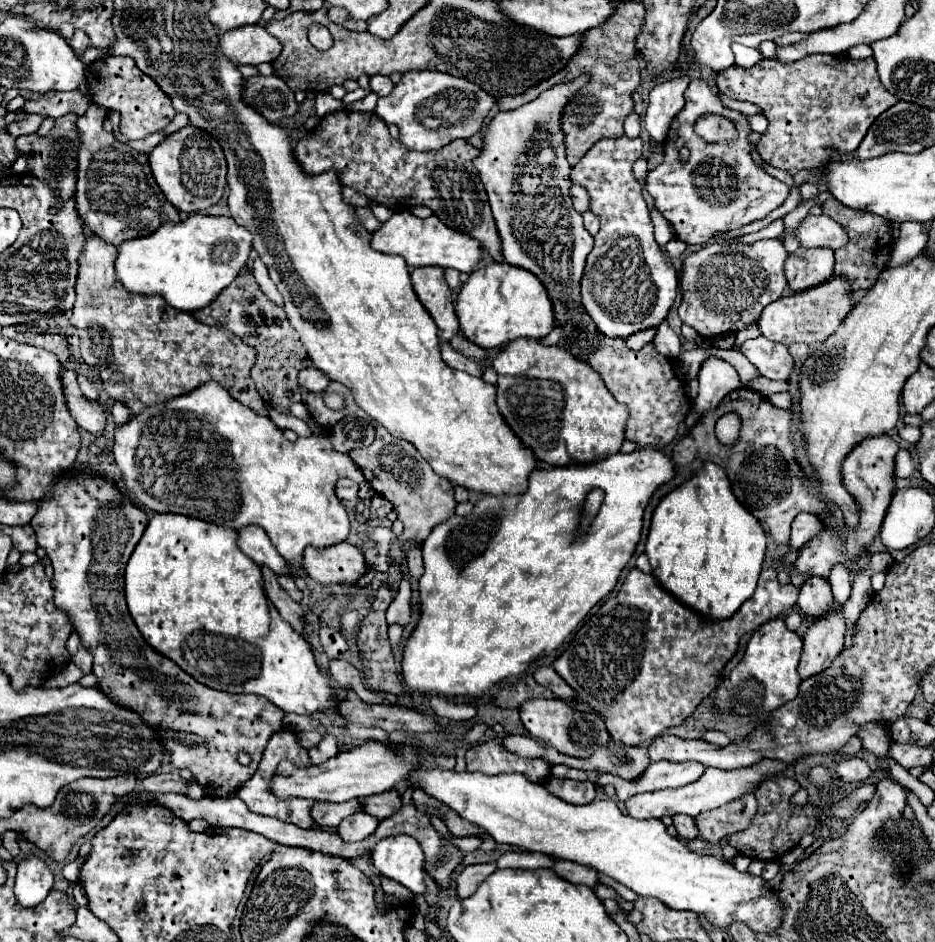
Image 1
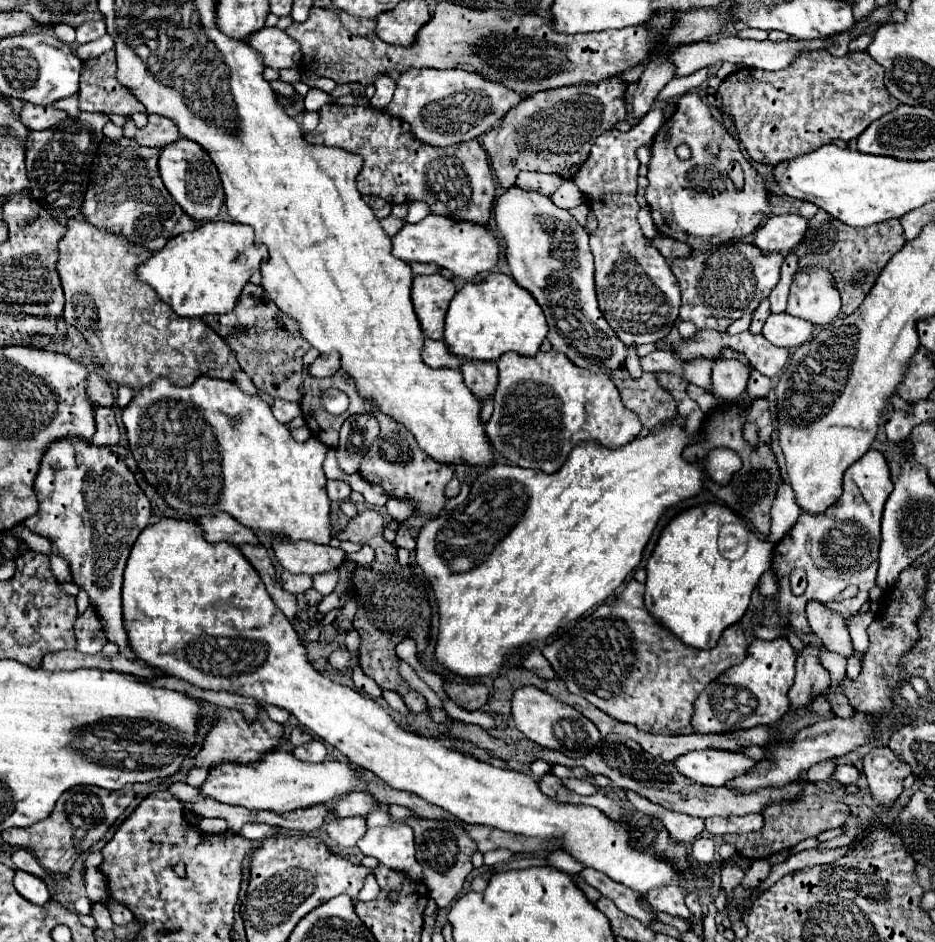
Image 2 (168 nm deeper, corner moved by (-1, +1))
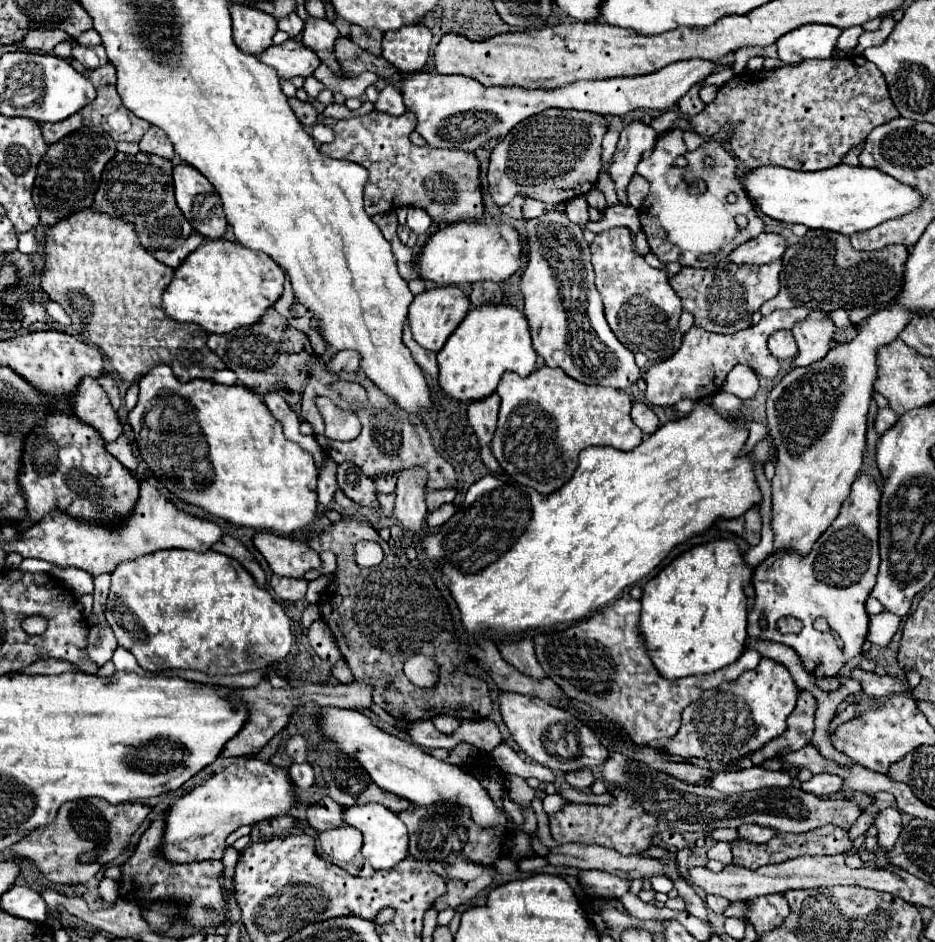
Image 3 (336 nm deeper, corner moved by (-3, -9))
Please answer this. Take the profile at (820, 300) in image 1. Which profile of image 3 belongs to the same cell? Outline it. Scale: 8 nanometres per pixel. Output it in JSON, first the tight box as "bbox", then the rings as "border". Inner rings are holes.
{"bbox":[768,331,798,359],"border":[[[776,331],[768,339],[768,349],[776,359],[794,359],[798,345],[792,337],[792,331]]]}

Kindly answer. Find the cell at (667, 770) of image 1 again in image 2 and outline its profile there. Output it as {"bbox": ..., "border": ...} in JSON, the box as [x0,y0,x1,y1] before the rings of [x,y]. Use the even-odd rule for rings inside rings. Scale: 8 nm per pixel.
{"bbox":[674,749,754,785],"border":[[[708,749],[708,751],[690,751],[674,761],[674,767],[684,777],[698,781],[702,785],[724,785],[728,779],[748,771],[754,765],[752,759],[722,751],[722,749]]]}

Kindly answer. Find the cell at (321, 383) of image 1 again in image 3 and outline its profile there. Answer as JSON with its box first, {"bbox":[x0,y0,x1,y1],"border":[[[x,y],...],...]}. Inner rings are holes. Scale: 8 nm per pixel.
{"bbox":[328,351,360,371],"border":[[[340,351],[328,361],[330,371],[356,371],[360,367],[360,353],[358,351]]]}

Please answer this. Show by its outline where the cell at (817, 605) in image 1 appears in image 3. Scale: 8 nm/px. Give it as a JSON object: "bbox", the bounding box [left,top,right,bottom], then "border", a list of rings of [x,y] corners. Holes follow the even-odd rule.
{"bbox":[852,669,906,697],"border":[[[854,669],[852,679],[858,679],[864,687],[864,693],[870,695],[870,697],[888,697],[888,695],[894,695],[894,693],[906,693],[904,683],[896,677],[890,677],[890,675],[878,677],[872,671]]]}

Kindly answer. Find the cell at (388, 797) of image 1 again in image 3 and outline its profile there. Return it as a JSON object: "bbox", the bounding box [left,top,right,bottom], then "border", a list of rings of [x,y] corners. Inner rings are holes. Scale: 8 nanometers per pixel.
{"bbox":[306,797,342,833],"border":[[[320,797],[314,805],[308,807],[306,821],[318,833],[326,829],[334,829],[342,825],[342,805],[338,805],[330,797]]]}

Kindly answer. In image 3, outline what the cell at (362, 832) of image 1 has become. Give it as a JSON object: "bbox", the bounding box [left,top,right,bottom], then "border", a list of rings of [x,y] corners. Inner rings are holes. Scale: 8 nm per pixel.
{"bbox":[318,825,362,861],"border":[[[342,825],[342,827],[336,827],[336,829],[322,831],[318,835],[318,841],[320,841],[320,849],[326,855],[330,855],[332,859],[350,861],[350,859],[354,859],[356,853],[360,853],[362,833],[354,827]]]}

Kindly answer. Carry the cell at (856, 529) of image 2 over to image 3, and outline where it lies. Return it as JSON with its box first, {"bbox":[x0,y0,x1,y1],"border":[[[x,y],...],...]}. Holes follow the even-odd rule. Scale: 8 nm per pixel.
{"bbox":[748,475,880,677],"border":[[[860,475],[852,483],[852,491],[850,491],[848,499],[842,503],[840,515],[820,535],[820,539],[814,543],[810,555],[798,557],[796,553],[772,553],[766,561],[762,561],[754,569],[752,585],[756,591],[756,599],[754,599],[752,609],[748,613],[748,635],[752,639],[774,641],[774,643],[782,643],[786,647],[792,647],[802,663],[810,661],[816,665],[816,667],[804,667],[814,677],[836,677],[840,673],[840,669],[852,657],[856,657],[860,653],[860,647],[866,641],[868,613],[864,609],[864,603],[866,603],[870,591],[874,589],[878,565],[880,565],[880,557],[878,557],[878,505],[880,503],[878,503],[878,499],[880,499],[880,491],[878,491],[874,479],[868,475]],[[760,613],[766,615],[766,623],[768,623],[766,629],[758,629]],[[780,617],[796,617],[798,621],[802,621],[800,633],[792,633],[792,635],[776,633],[776,621]],[[818,617],[826,619],[832,633],[822,633],[822,631],[814,629],[814,621]]]}

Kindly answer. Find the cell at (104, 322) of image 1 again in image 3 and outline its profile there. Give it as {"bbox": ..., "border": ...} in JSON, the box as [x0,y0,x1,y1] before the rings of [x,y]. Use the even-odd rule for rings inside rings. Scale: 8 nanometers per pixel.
{"bbox":[40,209,208,383],"border":[[[92,209],[78,211],[46,231],[42,253],[44,267],[40,269],[40,289],[52,301],[60,303],[62,309],[72,317],[72,327],[76,329],[78,337],[106,353],[116,375],[120,375],[124,381],[136,383],[160,363],[168,363],[182,383],[196,377],[204,379],[208,375],[208,369],[204,369],[204,353],[208,353],[206,331],[194,323],[178,323],[164,313],[158,301],[162,301],[162,293],[172,281],[174,269],[158,263],[140,245],[134,223]]]}

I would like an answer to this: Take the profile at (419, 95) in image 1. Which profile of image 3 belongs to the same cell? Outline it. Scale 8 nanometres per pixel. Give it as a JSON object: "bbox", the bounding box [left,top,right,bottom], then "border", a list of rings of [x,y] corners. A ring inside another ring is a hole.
{"bbox":[404,59,716,153],"border":[[[704,59],[672,63],[656,75],[616,77],[576,81],[556,89],[524,89],[524,87],[484,87],[476,79],[464,75],[414,73],[404,77],[404,105],[416,113],[416,131],[438,149],[460,149],[472,153],[492,137],[504,137],[516,123],[530,115],[538,115],[550,107],[578,109],[598,115],[626,115],[634,109],[672,109],[692,85],[714,73],[716,65]]]}

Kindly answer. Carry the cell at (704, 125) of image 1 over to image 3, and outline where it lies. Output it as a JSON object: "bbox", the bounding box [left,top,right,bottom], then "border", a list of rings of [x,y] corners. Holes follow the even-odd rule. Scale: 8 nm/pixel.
{"bbox":[688,55,898,171],"border":[[[862,55],[848,57],[830,57],[818,59],[810,63],[802,63],[802,67],[780,67],[772,71],[744,71],[734,75],[728,83],[724,83],[716,99],[704,107],[702,113],[688,117],[692,131],[702,137],[712,137],[718,129],[730,121],[734,125],[734,133],[730,145],[734,155],[744,163],[746,169],[756,169],[762,165],[780,165],[796,171],[822,171],[842,163],[842,157],[866,141],[868,133],[898,117],[898,109],[894,107],[884,75]]]}

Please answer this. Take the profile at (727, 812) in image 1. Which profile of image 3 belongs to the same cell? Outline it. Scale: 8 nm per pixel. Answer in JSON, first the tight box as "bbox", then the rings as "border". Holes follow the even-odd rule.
{"bbox":[738,823,778,843],"border":[[[752,823],[752,825],[742,825],[742,827],[738,829],[738,833],[742,835],[742,839],[748,839],[748,841],[752,841],[752,843],[766,843],[766,841],[770,841],[778,831],[772,829],[772,827],[764,827],[764,825]]]}

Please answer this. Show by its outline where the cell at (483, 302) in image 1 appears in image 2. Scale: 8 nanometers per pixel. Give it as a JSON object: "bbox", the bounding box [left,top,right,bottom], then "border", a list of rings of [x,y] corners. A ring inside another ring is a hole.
{"bbox":[444,271,546,361],"border":[[[492,271],[480,283],[466,283],[450,301],[450,309],[446,313],[444,341],[454,355],[468,359],[492,361],[506,351],[536,355],[546,335],[546,317],[536,299],[532,299],[532,293],[522,289],[510,275],[504,273]]]}

